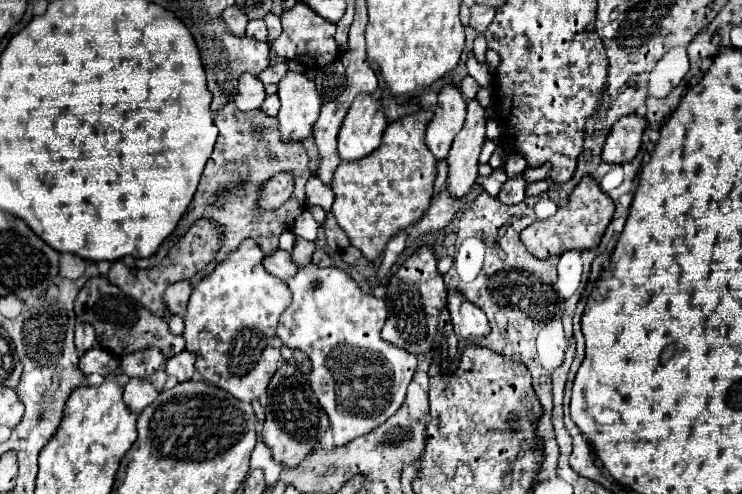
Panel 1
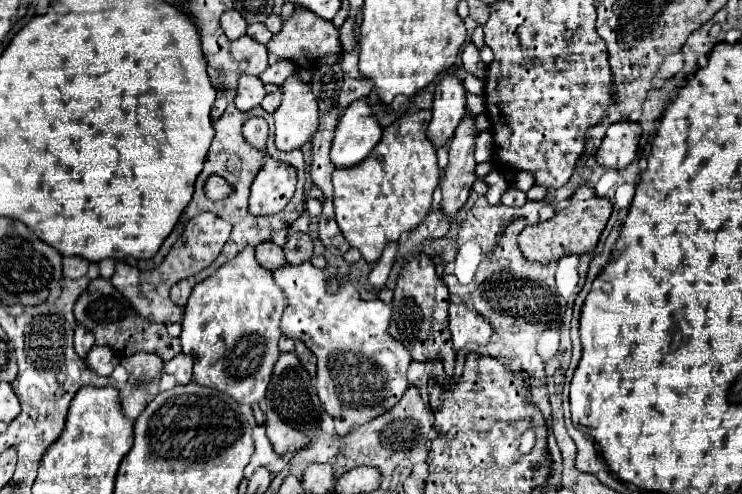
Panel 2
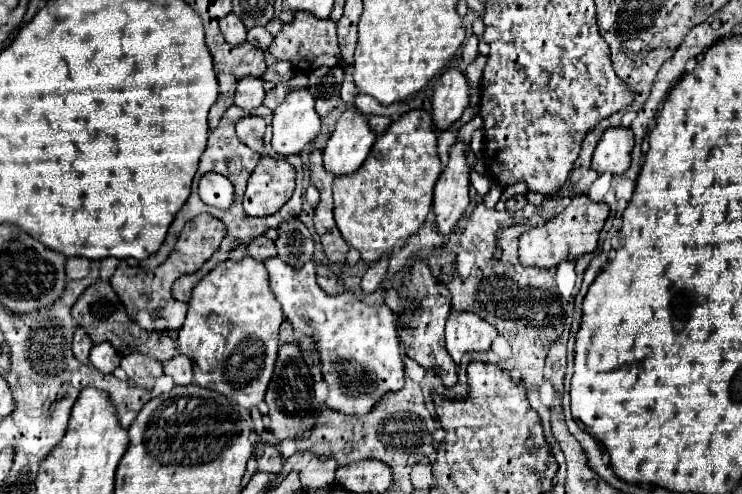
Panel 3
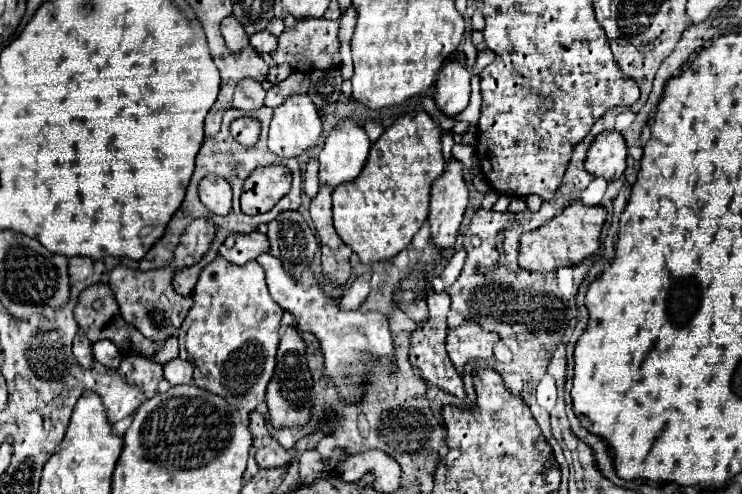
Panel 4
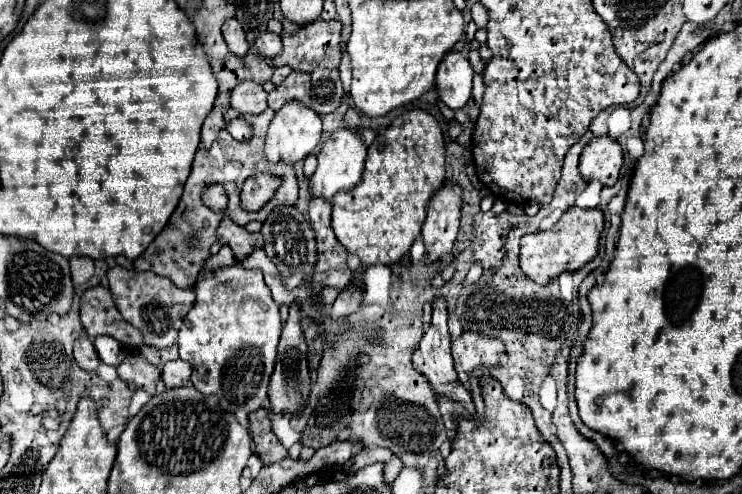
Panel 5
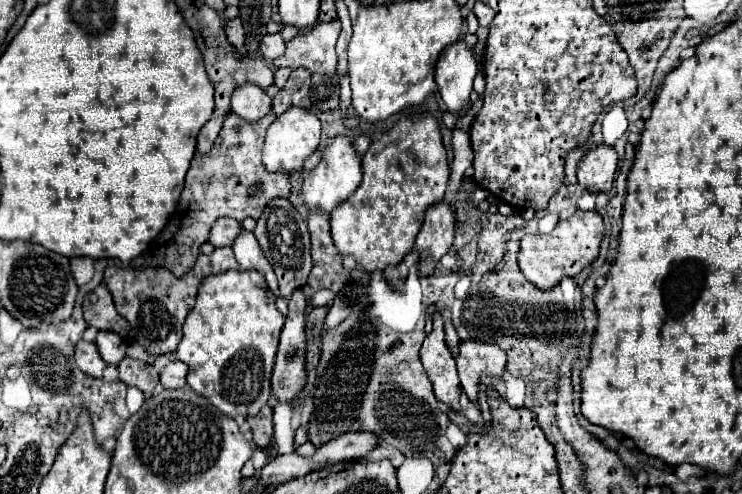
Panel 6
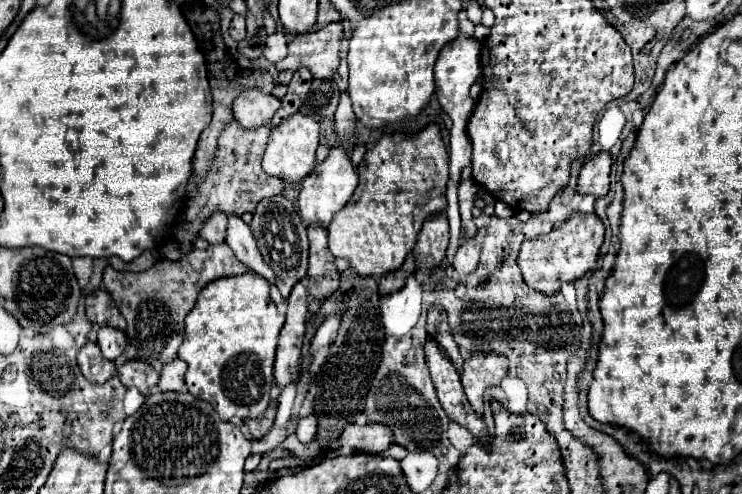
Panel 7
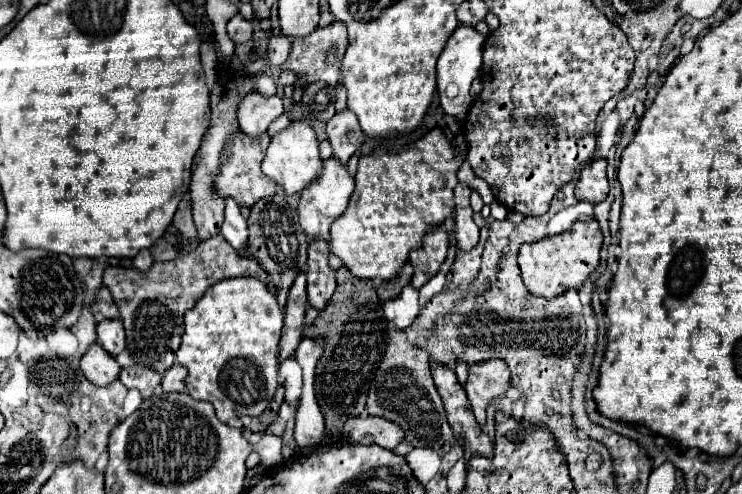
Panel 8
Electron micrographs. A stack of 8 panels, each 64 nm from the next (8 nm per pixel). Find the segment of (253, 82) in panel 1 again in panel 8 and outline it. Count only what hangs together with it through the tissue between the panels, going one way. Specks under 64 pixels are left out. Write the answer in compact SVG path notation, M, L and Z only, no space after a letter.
M258 92L248 94L238 106L240 128L246 136L262 136L268 132L268 126L284 114L284 104L280 96L264 98Z

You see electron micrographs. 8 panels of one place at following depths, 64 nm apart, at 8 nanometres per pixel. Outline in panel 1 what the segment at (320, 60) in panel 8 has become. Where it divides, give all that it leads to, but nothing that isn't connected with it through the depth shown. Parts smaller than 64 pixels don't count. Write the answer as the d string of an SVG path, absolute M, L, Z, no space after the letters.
M296 2L296 6L292 10L284 12L280 18L282 18L282 34L276 40L270 42L270 50L274 50L278 56L282 56L286 60L296 60L306 68L326 66L326 64L334 62L334 60L338 60L340 48L338 48L338 44L334 40L336 26L332 22L318 16L304 2Z

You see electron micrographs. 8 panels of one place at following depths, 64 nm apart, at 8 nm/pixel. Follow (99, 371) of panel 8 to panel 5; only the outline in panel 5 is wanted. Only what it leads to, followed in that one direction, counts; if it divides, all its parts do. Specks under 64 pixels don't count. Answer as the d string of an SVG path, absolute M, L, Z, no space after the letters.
M78 338L76 340L76 344L74 344L74 358L76 358L78 366L82 370L88 370L88 372L96 372L98 366L102 364L98 354L96 354L94 342L88 340L88 338Z

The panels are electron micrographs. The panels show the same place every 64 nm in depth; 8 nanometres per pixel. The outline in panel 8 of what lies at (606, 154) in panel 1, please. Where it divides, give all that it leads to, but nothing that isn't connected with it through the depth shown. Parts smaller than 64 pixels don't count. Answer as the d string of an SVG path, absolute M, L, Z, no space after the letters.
M594 160L594 162L590 162L582 168L574 194L576 194L578 200L586 200L586 202L592 202L592 204L606 200L606 196L608 196L606 160Z

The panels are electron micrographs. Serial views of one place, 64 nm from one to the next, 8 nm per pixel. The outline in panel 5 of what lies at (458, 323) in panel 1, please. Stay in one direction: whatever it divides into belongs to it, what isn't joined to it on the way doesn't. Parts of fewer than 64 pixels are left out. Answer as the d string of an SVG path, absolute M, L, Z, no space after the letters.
M464 332L460 338L452 340L454 366L462 386L470 390L470 374L480 366L498 366L502 350L504 346L500 340L476 332Z

